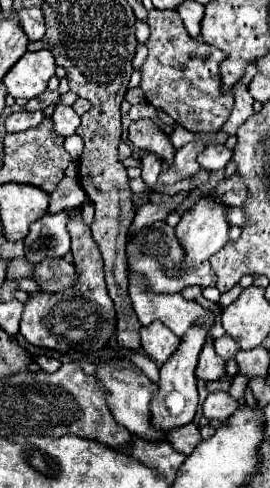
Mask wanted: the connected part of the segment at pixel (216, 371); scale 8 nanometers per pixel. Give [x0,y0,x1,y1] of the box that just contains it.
[195,338,226,381]

